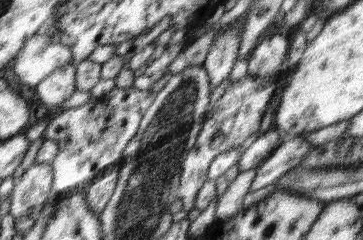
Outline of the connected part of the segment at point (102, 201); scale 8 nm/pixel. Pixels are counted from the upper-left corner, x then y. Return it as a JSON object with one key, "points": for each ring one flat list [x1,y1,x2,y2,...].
{"points":[[121,159,105,167,91,183,84,187,90,210,100,213,106,208,110,199,112,199,114,189,116,189,120,166]]}

